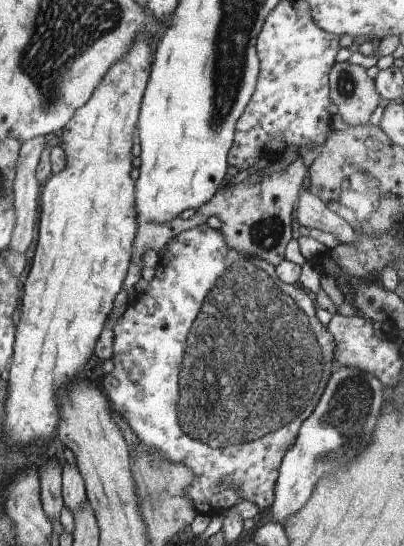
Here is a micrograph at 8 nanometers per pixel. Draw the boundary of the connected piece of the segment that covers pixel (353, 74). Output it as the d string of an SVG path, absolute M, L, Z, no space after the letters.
M344 61L336 63L330 72L330 96L342 120L350 127L368 125L374 110L385 103L375 79L366 74L366 69Z

